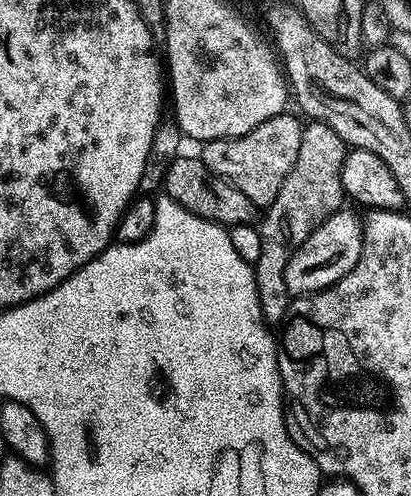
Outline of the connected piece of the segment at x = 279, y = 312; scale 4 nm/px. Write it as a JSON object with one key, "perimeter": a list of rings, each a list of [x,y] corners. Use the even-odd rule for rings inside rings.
{"perimeter":[[[321,121],[305,124],[298,159],[294,159],[294,167],[290,167],[290,175],[286,175],[286,183],[282,183],[282,191],[278,191],[278,199],[266,206],[265,213],[268,214],[258,225],[262,255],[254,262],[254,272],[260,306],[269,323],[283,322],[288,310],[290,294],[286,287],[286,265],[294,251],[298,251],[300,244],[345,204],[346,194],[340,178],[345,152],[344,140],[330,126]]]}

